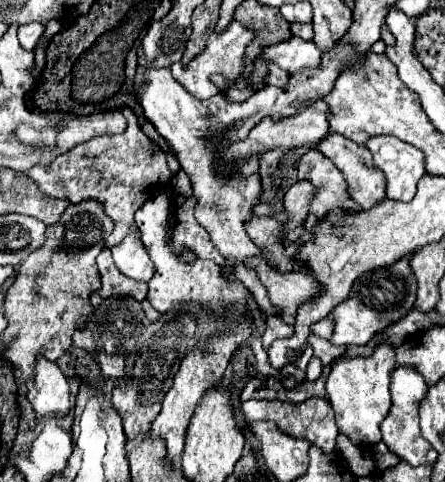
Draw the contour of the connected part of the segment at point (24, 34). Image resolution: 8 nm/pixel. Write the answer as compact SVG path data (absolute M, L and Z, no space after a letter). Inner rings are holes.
M25 24L25 26L19 26L19 42L27 48L27 50L35 50L37 40L41 38L45 26L41 24Z

